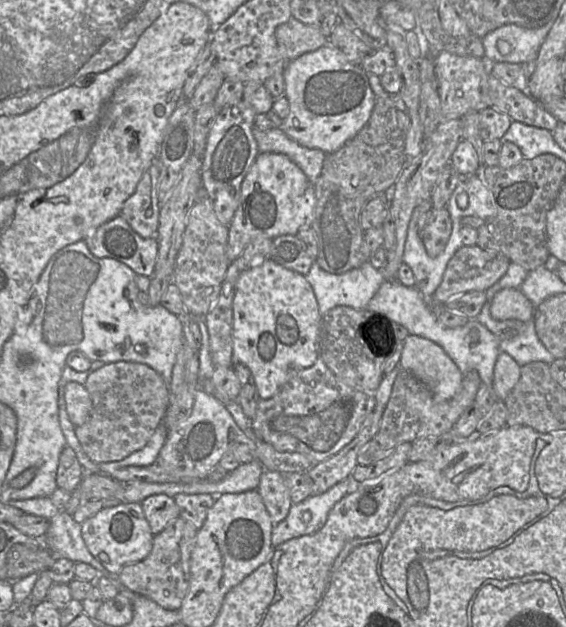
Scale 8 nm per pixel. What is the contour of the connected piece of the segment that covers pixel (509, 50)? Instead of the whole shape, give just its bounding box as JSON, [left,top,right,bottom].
[482,24,549,63]

